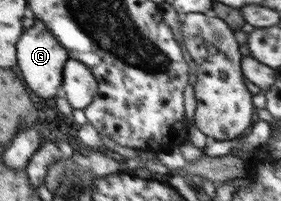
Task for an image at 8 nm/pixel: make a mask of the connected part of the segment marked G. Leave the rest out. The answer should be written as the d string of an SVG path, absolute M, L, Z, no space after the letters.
M35 19L34 24L24 31L18 44L18 53L19 69L23 73L23 79L29 83L29 87L45 99L55 97L64 85L64 69L71 57L69 50L55 39L55 35L44 21Z

